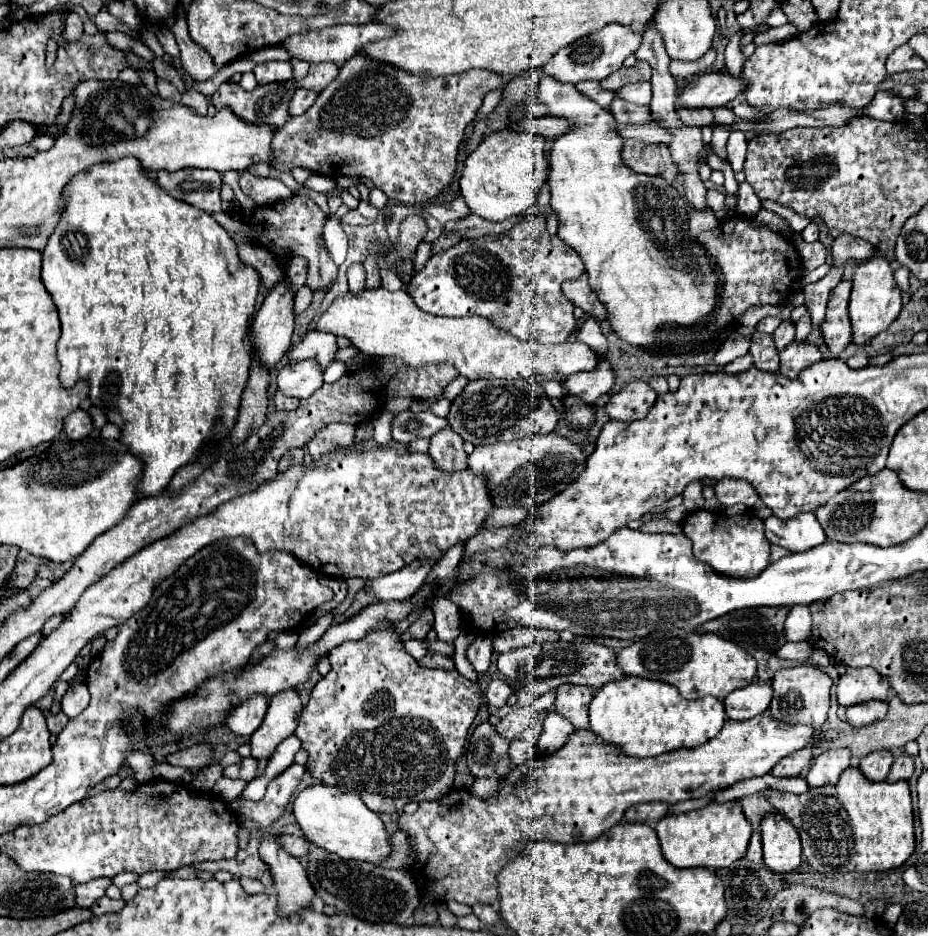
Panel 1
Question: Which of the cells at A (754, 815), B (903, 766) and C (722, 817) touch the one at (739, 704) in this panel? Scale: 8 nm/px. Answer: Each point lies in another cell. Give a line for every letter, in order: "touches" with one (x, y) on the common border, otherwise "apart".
A: apart
B: apart
C: apart

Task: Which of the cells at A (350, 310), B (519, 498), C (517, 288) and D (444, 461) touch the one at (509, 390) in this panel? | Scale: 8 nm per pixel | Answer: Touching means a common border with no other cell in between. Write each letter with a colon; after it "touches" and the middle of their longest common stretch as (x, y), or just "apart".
A: touches (501, 378)
B: touches (514, 439)
C: apart
D: touches (456, 432)

